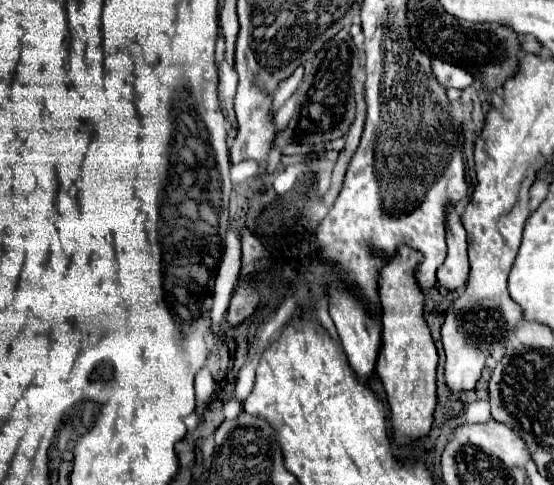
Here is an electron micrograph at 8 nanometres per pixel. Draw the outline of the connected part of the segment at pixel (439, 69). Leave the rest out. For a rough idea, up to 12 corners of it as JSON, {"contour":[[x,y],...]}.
{"contour":[[432,62],[432,76],[444,88],[466,88],[474,76],[466,70]]}

